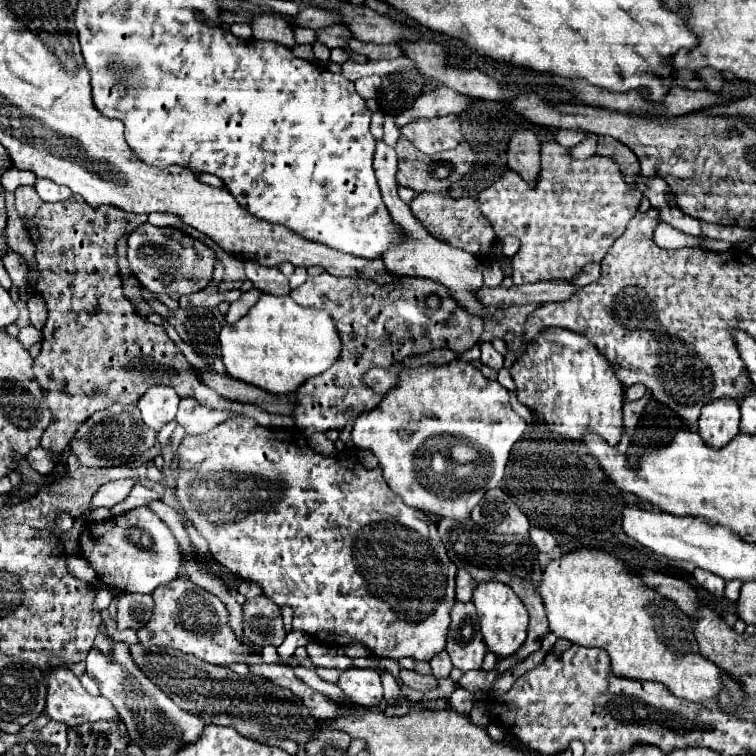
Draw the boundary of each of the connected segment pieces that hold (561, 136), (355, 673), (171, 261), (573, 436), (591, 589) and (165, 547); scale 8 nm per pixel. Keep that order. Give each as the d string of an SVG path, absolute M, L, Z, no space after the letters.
M557 132L555 140L559 144L563 144L565 148L573 148L577 144L581 144L587 138L587 132Z
M349 668L341 672L341 678L337 682L341 690L357 704L365 708L379 706L383 700L383 686L381 678L375 670L363 670L363 668Z
M143 224L143 234L137 234L137 244L129 248L129 260L143 260L143 272L137 272L137 280L155 294L193 294L205 290L215 268L215 252L203 242L177 228L157 228L151 224Z
M547 328L535 344L529 344L525 354L511 368L517 384L517 398L531 412L541 414L547 426L565 426L565 440L581 442L589 432L601 436L611 446L621 442L623 434L623 386L615 380L607 360L591 348L589 340L563 332L561 328Z
M579 548L551 560L543 570L541 582L537 586L537 594L543 598L549 630L557 638L565 638L571 644L603 648L611 658L611 670L615 676L661 682L667 690L671 690L673 696L691 702L705 702L717 698L721 688L735 702L743 700L743 690L739 688L739 684L729 676L721 678L721 670L697 652L691 618L671 600L649 588L645 582L641 584L641 578L639 574L635 574L635 568L627 566L623 560L611 556L609 552Z
M139 506L103 524L93 524L93 534L89 528L85 528L79 538L79 554L91 564L101 582L121 592L139 594L151 594L157 586L169 584L179 576L183 564L177 538L169 526L145 506Z

